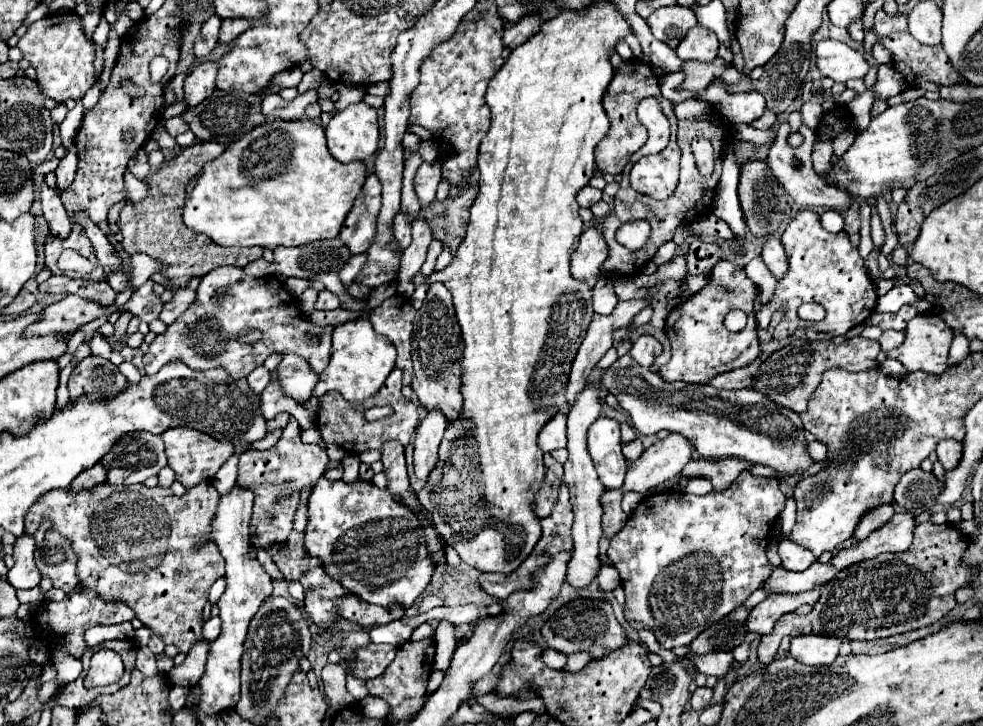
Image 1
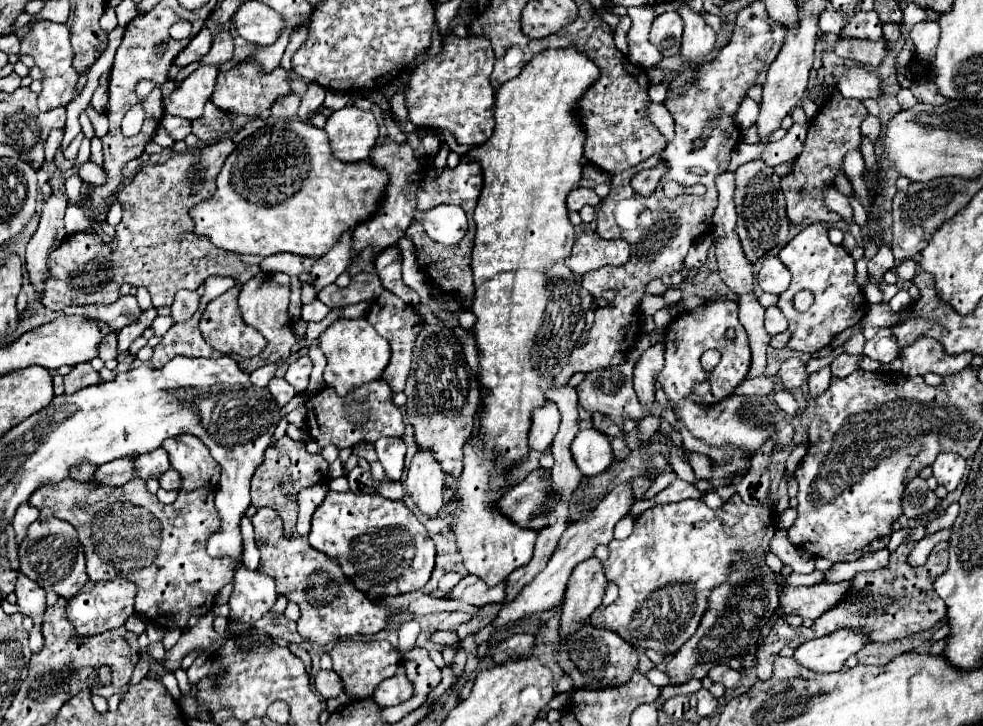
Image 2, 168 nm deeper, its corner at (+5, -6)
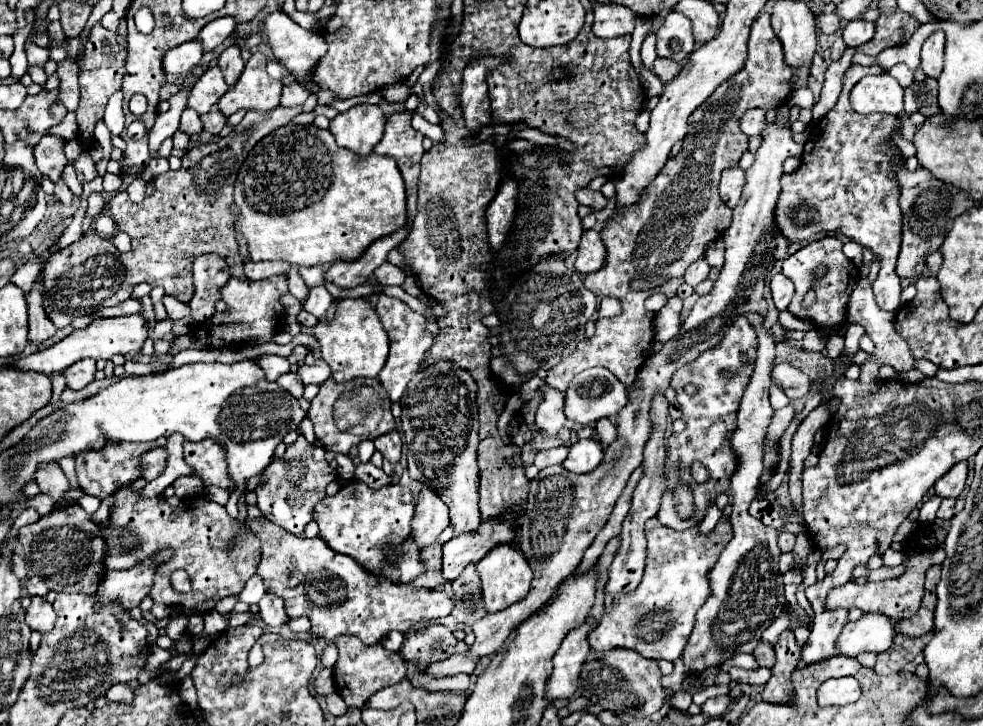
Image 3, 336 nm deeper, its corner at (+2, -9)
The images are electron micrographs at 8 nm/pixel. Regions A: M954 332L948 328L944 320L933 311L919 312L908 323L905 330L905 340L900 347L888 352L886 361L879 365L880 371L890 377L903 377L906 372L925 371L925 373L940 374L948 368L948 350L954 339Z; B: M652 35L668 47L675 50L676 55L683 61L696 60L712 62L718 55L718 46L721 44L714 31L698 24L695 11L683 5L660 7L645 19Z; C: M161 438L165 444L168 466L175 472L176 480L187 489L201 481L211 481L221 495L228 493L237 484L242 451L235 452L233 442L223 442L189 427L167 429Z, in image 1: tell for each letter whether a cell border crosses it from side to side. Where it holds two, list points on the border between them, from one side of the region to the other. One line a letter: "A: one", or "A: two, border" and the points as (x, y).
A: two, border (888, 359), (894, 358), (907, 371)
B: two, border (697, 24), (683, 36), (675, 50)
C: two, border (235, 453), (221, 466), (211, 481)

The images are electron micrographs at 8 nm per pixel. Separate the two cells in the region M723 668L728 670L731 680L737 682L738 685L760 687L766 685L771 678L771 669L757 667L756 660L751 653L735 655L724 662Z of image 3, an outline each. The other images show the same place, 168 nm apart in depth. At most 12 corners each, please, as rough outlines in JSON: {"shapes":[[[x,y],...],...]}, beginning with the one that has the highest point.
{"shapes":[[[751,653],[735,655],[724,662],[723,668],[755,669],[756,660]],[[732,667],[728,672],[738,685],[760,687],[771,678],[771,669]]]}

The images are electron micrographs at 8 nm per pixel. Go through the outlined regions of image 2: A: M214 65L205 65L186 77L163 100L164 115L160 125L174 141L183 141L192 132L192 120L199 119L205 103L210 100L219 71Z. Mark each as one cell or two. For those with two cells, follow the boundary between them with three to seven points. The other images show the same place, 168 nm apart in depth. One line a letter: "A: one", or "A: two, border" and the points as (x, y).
A: two, border (164, 112), (183, 116), (191, 120)

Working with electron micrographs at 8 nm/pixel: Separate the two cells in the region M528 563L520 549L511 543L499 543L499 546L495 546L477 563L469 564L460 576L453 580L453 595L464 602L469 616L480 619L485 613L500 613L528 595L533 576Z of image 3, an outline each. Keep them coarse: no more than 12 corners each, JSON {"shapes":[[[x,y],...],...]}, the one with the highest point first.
{"shapes":[[[499,543],[475,563],[485,613],[526,598],[533,576],[522,551]],[[475,563],[453,580],[452,590],[469,616],[485,615]]]}

